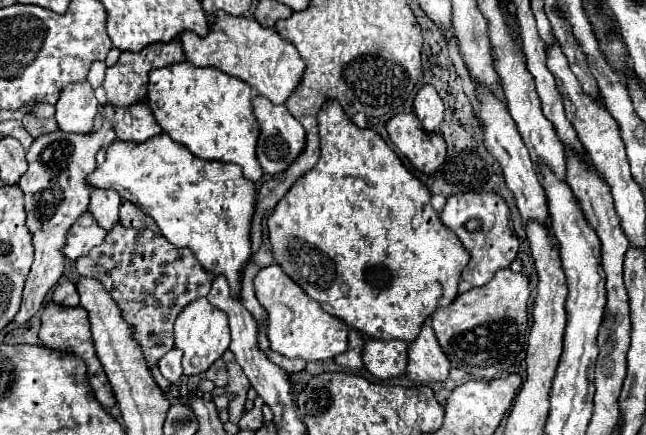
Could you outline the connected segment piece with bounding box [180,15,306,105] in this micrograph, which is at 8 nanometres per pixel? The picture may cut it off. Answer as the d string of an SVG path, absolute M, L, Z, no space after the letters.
M218 15L218 23L210 25L206 37L198 37L190 31L180 35L182 49L188 61L196 67L216 67L226 75L246 81L258 95L268 97L276 105L284 105L286 99L298 89L304 75L304 61L296 47L286 41L276 29L262 27L256 19L230 19L230 15Z

